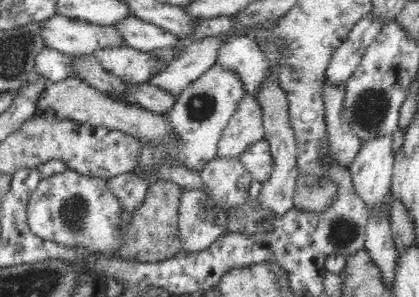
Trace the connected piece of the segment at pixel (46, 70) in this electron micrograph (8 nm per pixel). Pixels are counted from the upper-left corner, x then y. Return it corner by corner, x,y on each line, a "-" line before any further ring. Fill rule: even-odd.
44,46
36,55
36,71
34,75
44,76
50,83
64,81
74,77
72,57
62,54
61,51

